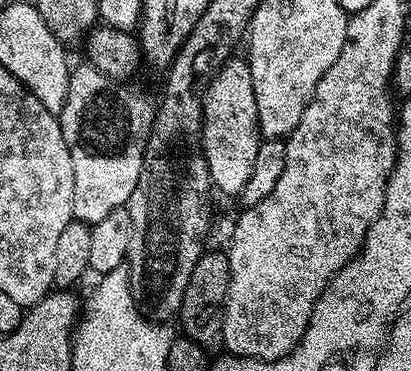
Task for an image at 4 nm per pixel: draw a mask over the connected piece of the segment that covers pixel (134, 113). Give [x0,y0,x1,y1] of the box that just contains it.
[60,64,156,224]

